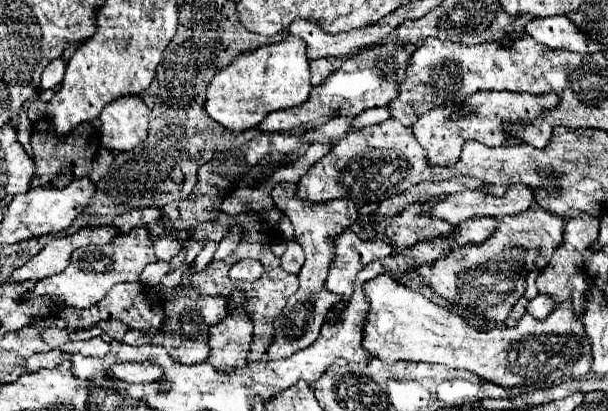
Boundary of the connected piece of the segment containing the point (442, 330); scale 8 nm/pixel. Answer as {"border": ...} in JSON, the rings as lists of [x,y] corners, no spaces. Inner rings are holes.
{"border":[[[387,275],[367,283],[365,295],[371,307],[363,347],[385,363],[443,363],[451,369],[477,373],[503,387],[553,385],[563,379],[581,379],[591,371],[591,341],[571,301],[559,303],[543,321],[525,313],[513,327],[475,331],[457,313],[425,299],[421,293],[413,293]]]}

